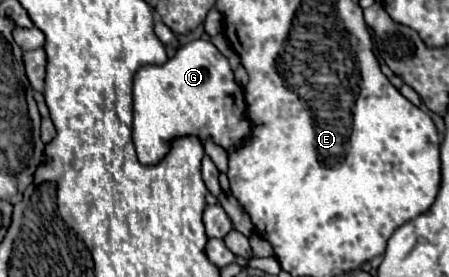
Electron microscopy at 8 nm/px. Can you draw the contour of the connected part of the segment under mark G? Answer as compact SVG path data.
M196 39L188 45L182 45L172 59L164 65L146 65L134 77L134 127L132 139L136 147L138 161L142 165L154 165L168 153L168 143L178 135L196 135L202 141L212 137L226 151L236 149L250 135L250 121L246 119L244 91L234 81L234 73L228 65L228 59L204 39Z

